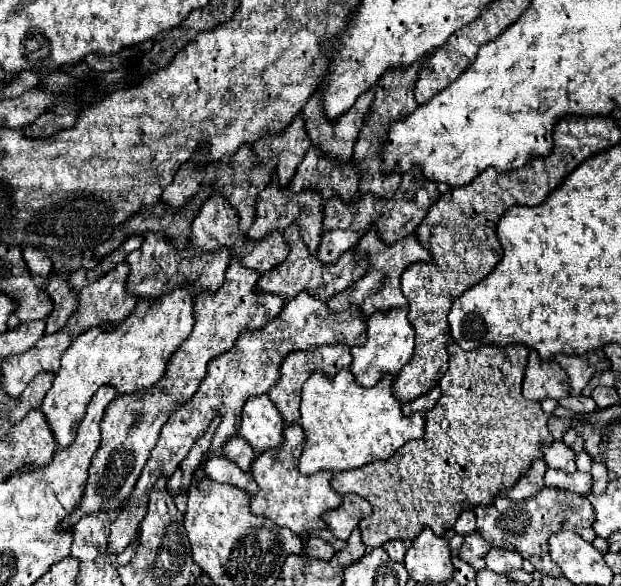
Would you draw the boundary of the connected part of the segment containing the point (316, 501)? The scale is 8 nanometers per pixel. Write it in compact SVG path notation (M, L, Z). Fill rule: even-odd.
M288 424L284 430L284 442L282 446L260 454L252 462L252 478L258 484L258 492L250 496L250 510L252 514L260 514L270 518L274 524L290 528L294 534L306 534L312 530L324 528L324 520L320 518L322 512L332 510L342 502L342 496L338 496L330 488L332 472L316 472L312 476L302 476L298 468L298 456L302 452L302 428L298 424Z

